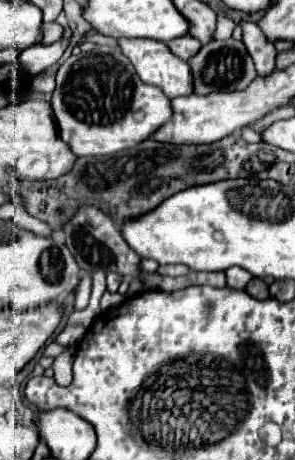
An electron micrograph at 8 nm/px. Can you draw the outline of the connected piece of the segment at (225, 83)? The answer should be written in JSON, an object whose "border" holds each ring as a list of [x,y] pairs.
{"border":[[[234,38],[212,40],[210,44],[202,46],[200,52],[192,60],[188,60],[188,64],[192,68],[196,94],[208,94],[208,92],[216,92],[216,90],[224,90],[224,92],[244,90],[256,78],[256,70],[254,70],[252,58],[248,56],[248,50],[244,48],[242,42],[238,42]]]}

